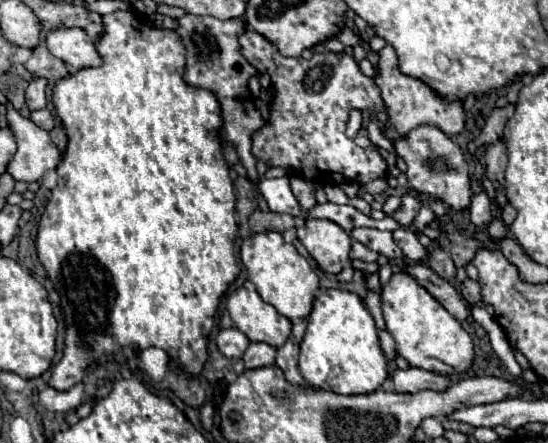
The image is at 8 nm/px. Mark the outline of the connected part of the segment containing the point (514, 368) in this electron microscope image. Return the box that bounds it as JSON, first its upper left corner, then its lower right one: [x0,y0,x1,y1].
[470,306,522,376]

